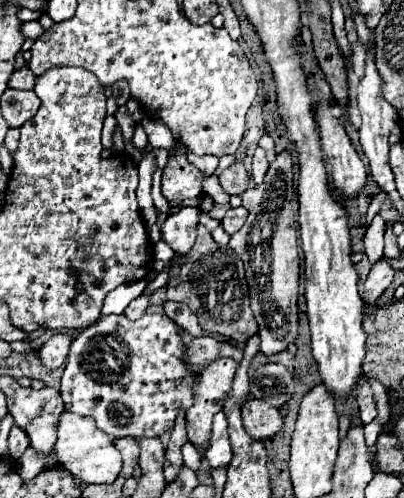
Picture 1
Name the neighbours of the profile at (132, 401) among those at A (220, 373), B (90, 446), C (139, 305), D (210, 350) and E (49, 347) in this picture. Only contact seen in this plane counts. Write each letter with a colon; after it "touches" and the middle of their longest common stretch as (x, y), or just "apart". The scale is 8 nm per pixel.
A: touches (193, 391)
B: touches (93, 420)
C: touches (133, 319)
D: touches (186, 361)
E: touches (69, 349)

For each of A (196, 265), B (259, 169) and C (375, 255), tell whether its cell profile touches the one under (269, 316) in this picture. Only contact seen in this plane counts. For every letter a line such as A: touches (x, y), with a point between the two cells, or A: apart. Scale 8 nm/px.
A: touches (247, 285)
B: touches (264, 176)
C: apart

